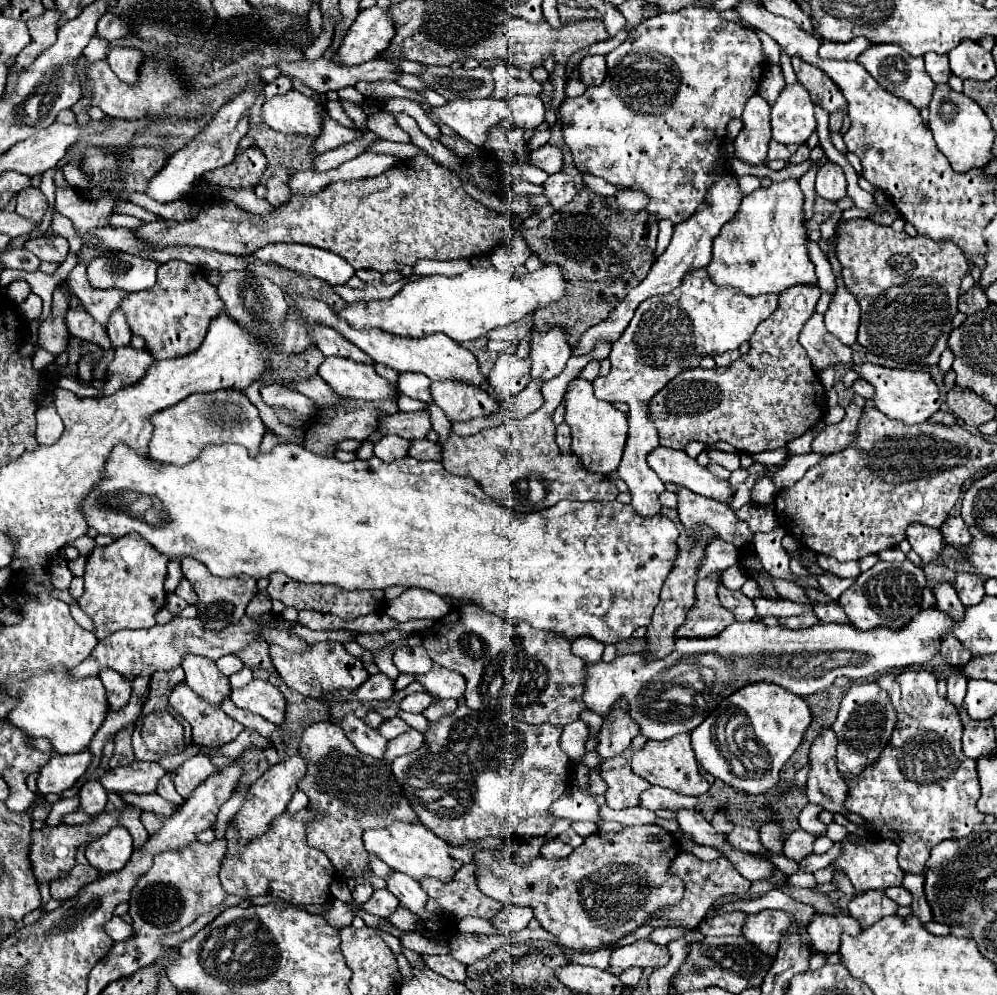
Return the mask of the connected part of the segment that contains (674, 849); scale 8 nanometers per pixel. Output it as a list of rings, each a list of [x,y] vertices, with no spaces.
[[[642,825],[642,827],[626,827],[626,829],[622,829],[620,833],[596,833],[596,835],[590,835],[590,837],[586,837],[586,841],[580,845],[580,847],[576,847],[574,851],[572,851],[572,855],[570,857],[566,857],[566,859],[558,859],[558,861],[546,861],[544,857],[536,857],[536,859],[532,859],[528,865],[522,865],[522,863],[516,863],[514,861],[514,853],[510,851],[510,849],[478,849],[478,851],[474,851],[474,863],[476,863],[476,885],[478,885],[478,889],[482,889],[482,893],[486,893],[488,897],[492,897],[492,899],[498,899],[502,905],[516,905],[516,907],[530,907],[532,911],[534,911],[534,919],[538,919],[538,923],[546,929],[546,931],[550,931],[550,933],[554,933],[568,949],[576,949],[576,951],[592,951],[592,949],[600,949],[602,947],[602,935],[628,935],[628,933],[632,933],[636,927],[640,927],[642,923],[644,923],[644,917],[648,917],[652,911],[656,911],[656,909],[662,909],[662,907],[666,907],[666,905],[672,905],[672,903],[680,903],[682,901],[682,895],[684,895],[684,883],[678,879],[678,877],[672,877],[670,875],[670,863],[672,863],[672,859],[678,855],[678,843],[676,843],[676,839],[670,835],[670,833],[666,833],[664,829],[660,829],[658,825]]]

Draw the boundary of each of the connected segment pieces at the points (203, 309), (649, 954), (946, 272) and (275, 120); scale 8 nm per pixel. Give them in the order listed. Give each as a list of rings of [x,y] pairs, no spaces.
[[[168,261],[158,267],[156,285],[142,293],[128,295],[120,303],[120,309],[124,311],[132,333],[144,337],[154,359],[176,359],[202,345],[212,317],[218,317],[224,311],[224,305],[216,287],[206,281],[202,267],[186,261]]]
[[[640,939],[628,947],[614,949],[610,955],[610,973],[620,977],[628,967],[652,967],[658,969],[670,961],[670,953],[664,945],[654,945],[648,939]]]
[[[850,219],[838,225],[834,251],[842,265],[846,289],[860,305],[858,343],[896,363],[936,365],[942,351],[948,347],[952,319],[958,313],[960,281],[970,269],[962,249],[958,249],[952,241],[930,241],[930,237],[924,235],[910,237],[906,231],[896,233],[892,227],[874,223],[872,219]]]
[[[298,91],[272,97],[262,107],[266,125],[284,135],[318,137],[322,133],[322,115],[324,107]]]

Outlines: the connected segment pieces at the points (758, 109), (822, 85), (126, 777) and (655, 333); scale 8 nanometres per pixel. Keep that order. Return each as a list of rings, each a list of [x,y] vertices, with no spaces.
[[[762,95],[748,99],[742,115],[742,131],[736,137],[736,157],[744,159],[750,165],[760,165],[766,159],[770,133],[770,105]]]
[[[798,57],[792,59],[792,65],[794,65],[796,79],[810,91],[814,105],[820,105],[828,113],[834,113],[834,111],[848,113],[844,95],[838,91],[838,87],[832,81],[828,81],[826,73],[818,71],[808,63],[802,63]]]
[[[134,761],[128,767],[118,767],[112,771],[106,771],[100,777],[100,783],[106,791],[114,793],[154,793],[158,779],[166,771],[158,763],[146,763],[146,761]]]
[[[694,269],[694,273],[686,273],[686,281],[682,285],[666,295],[654,295],[640,303],[640,307],[634,313],[634,319],[630,321],[628,329],[624,335],[614,343],[612,353],[610,353],[610,373],[606,377],[596,377],[592,381],[594,385],[594,395],[604,401],[622,401],[628,405],[628,439],[622,455],[622,463],[618,467],[618,477],[626,481],[630,495],[632,495],[632,505],[640,515],[656,515],[660,511],[658,495],[664,491],[664,483],[658,481],[658,475],[648,467],[646,457],[652,449],[656,449],[658,443],[658,431],[654,423],[648,419],[648,403],[650,399],[676,375],[680,375],[684,369],[696,367],[702,357],[706,355],[720,355],[732,349],[738,349],[742,343],[746,343],[752,333],[756,331],[758,323],[768,319],[774,309],[778,307],[778,297],[774,295],[758,295],[758,297],[746,297],[738,293],[738,289],[726,289],[720,285],[714,285],[710,281],[710,275],[706,269]]]

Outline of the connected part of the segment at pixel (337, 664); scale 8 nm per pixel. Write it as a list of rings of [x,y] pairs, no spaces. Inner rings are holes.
[[[332,641],[314,643],[312,647],[308,647],[306,653],[300,653],[300,655],[286,653],[282,647],[270,645],[270,655],[272,655],[278,675],[290,689],[302,693],[304,697],[312,697],[312,699],[320,699],[320,701],[330,701],[332,693],[338,689],[354,691],[358,685],[362,685],[370,677],[360,659],[346,653],[344,645],[332,643]]]

